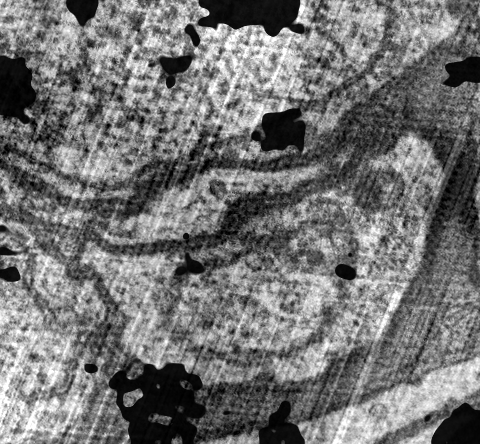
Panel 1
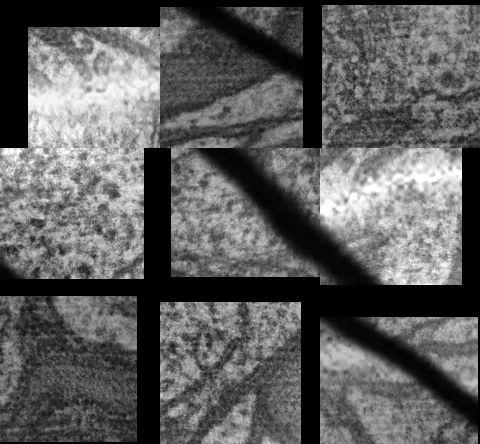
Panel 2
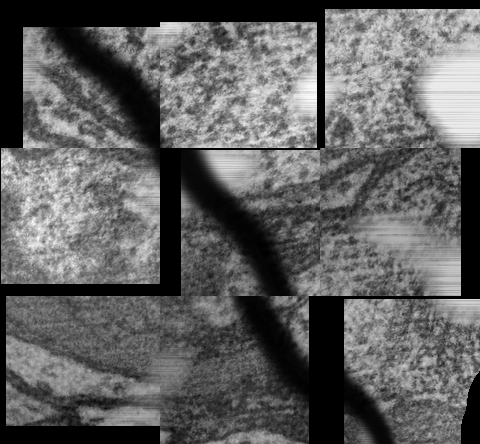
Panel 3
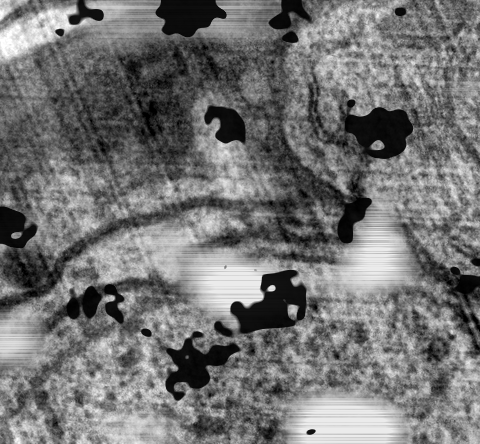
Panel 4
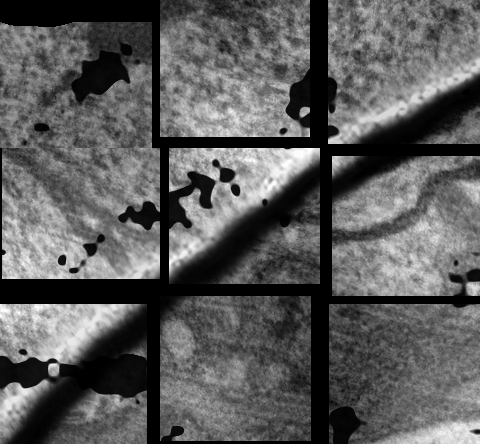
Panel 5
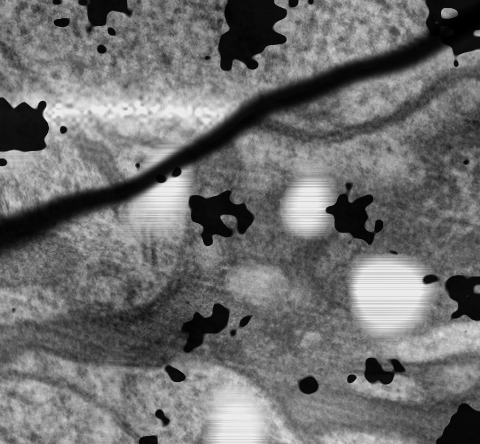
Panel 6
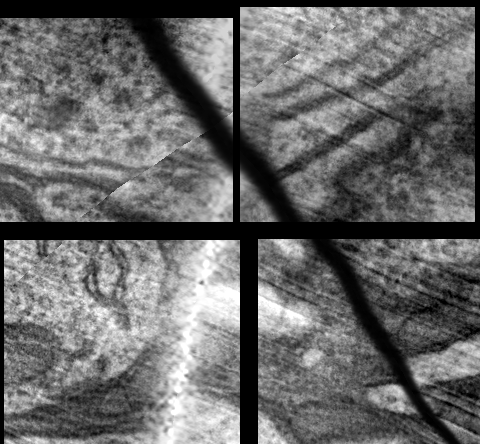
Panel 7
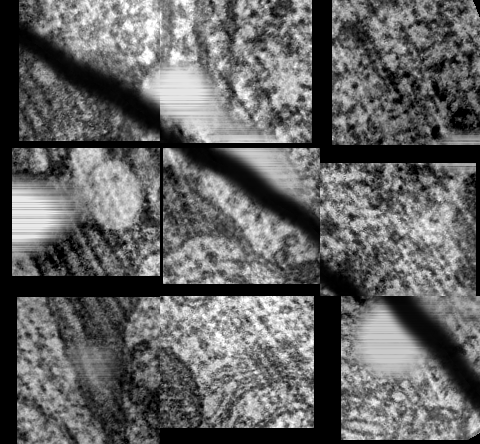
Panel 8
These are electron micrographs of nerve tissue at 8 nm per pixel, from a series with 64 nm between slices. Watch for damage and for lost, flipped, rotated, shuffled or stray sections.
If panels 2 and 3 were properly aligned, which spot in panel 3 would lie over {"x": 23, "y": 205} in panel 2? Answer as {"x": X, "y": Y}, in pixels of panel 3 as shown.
{"x": 172, "y": 81}

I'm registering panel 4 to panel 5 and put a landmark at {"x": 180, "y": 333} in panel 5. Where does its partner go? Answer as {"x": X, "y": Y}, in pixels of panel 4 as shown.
{"x": 252, "y": 91}

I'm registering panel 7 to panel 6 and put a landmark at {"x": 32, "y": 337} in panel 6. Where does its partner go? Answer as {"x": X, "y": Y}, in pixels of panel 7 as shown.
{"x": 9, "y": 425}

